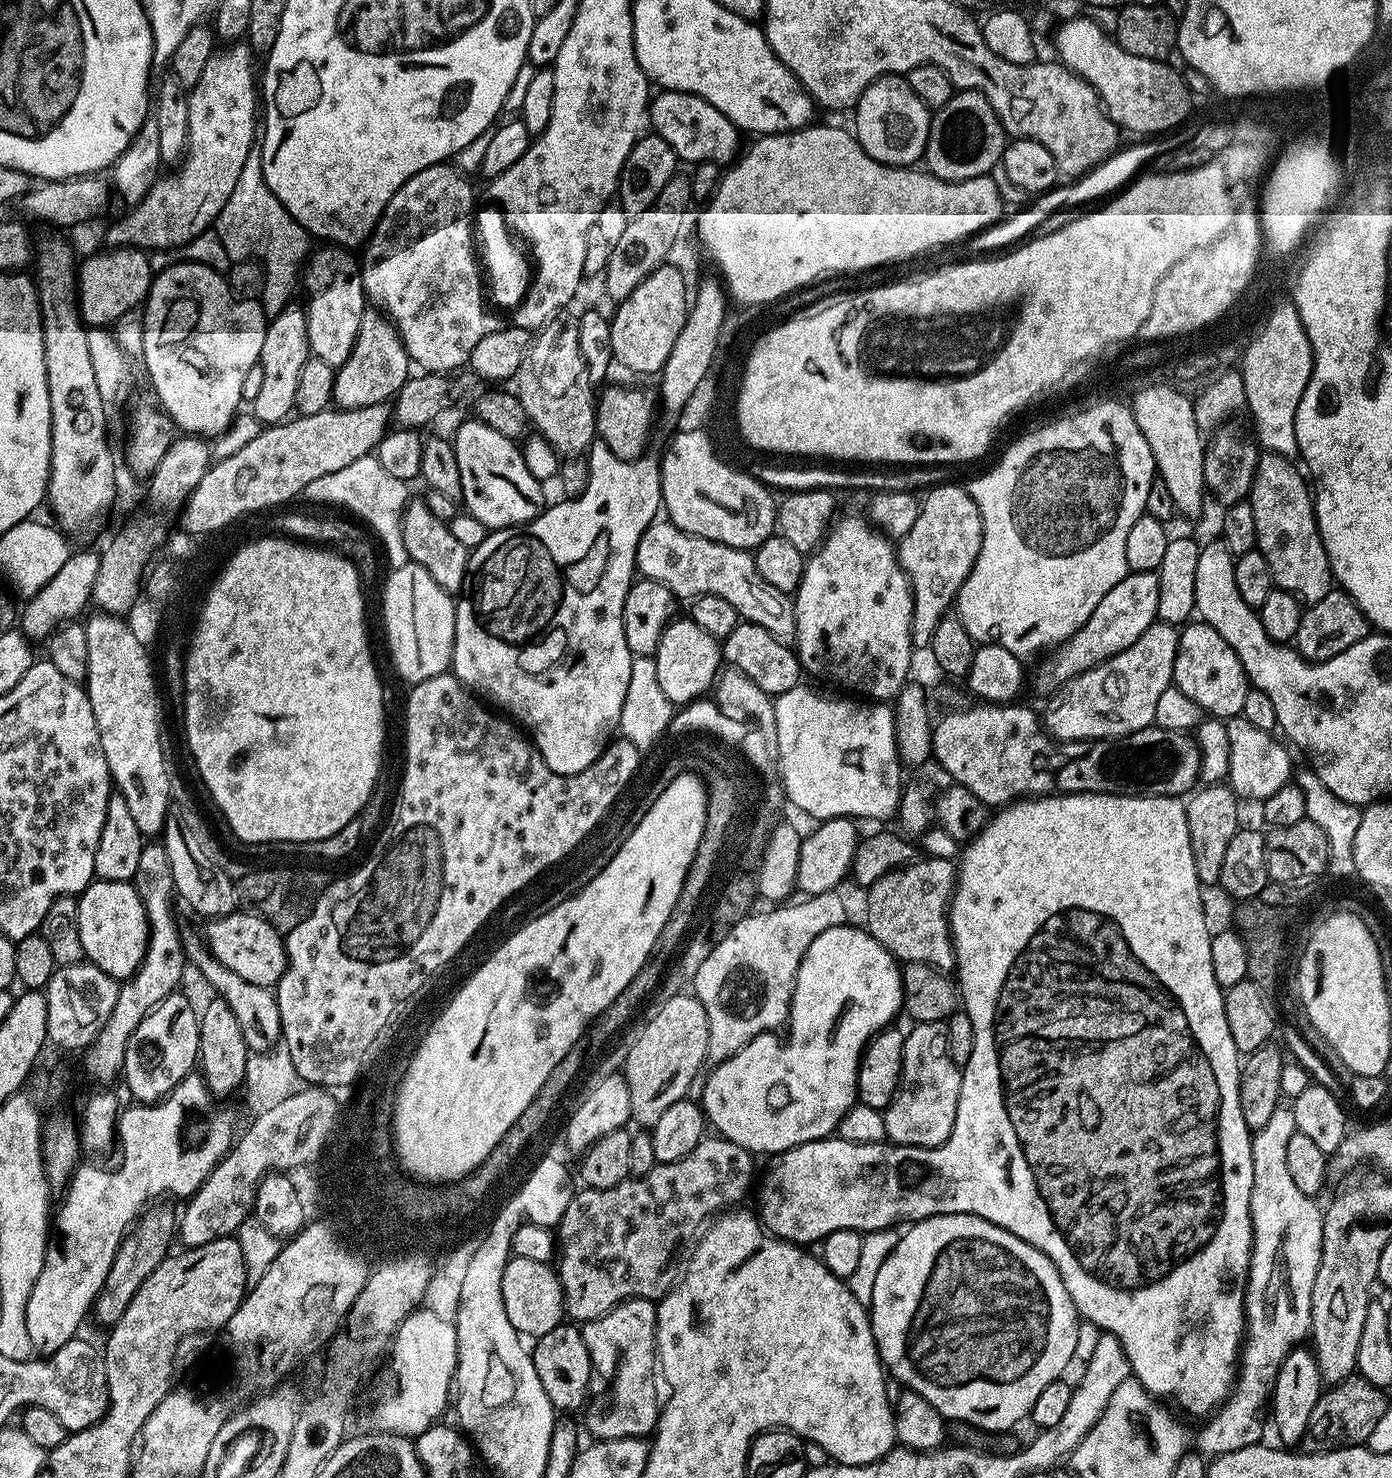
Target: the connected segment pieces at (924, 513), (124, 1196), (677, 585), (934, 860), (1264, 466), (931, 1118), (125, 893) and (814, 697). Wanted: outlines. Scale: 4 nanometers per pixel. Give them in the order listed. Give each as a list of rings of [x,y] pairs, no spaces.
[[[943,482],[929,487],[926,494],[914,527],[896,548],[896,559],[912,587],[912,642],[917,649],[931,645],[934,626],[949,615],[982,546],[982,518],[967,487]]]
[[[190,1075],[178,1082],[176,1089],[160,1103],[136,1102],[119,1113],[116,1135],[118,1149],[120,1148],[120,1165],[117,1168],[99,1168],[98,1165],[87,1162],[77,1167],[72,1179],[63,1189],[64,1201],[60,1204],[60,1213],[57,1216],[55,1213],[54,1216],[55,1227],[57,1224],[64,1235],[64,1257],[60,1264],[45,1262],[42,1274],[38,1274],[38,1282],[34,1282],[30,1302],[26,1302],[26,1331],[30,1334],[33,1353],[50,1357],[66,1342],[78,1336],[80,1323],[89,1319],[96,1295],[106,1282],[106,1274],[110,1274],[118,1246],[124,1241],[124,1235],[132,1225],[139,1220],[141,1212],[153,1202],[159,1201],[163,1192],[183,1198],[192,1197],[202,1187],[216,1164],[227,1155],[234,1143],[232,1116],[220,1104],[223,1103],[218,1102],[217,1097],[204,1085],[203,1076]]]
[[[657,518],[638,542],[636,570],[643,579],[669,588],[677,598],[718,594],[718,598],[730,602],[730,606],[738,610],[741,621],[762,626],[779,640],[795,641],[796,606],[793,597],[770,586],[770,582],[758,574],[756,557],[751,551],[678,530],[671,520]]]
[[[947,856],[920,858],[903,868],[894,868],[887,872],[878,882],[874,882],[866,890],[868,896],[868,924],[866,931],[874,937],[891,956],[904,964],[922,962],[926,966],[936,968],[939,972],[951,973],[956,967],[956,955],[952,945],[952,934],[948,930],[948,906],[952,902],[952,894],[956,890],[957,865]]]
[[[1263,451],[1258,458],[1248,501],[1254,510],[1256,548],[1270,563],[1273,585],[1309,605],[1333,591],[1334,577],[1313,525],[1315,501],[1311,487],[1294,463],[1293,459],[1277,452]]]
[[[945,1021],[913,1023],[904,1037],[902,1074],[894,1098],[883,1109],[887,1139],[909,1148],[936,1148],[945,1144],[954,1130],[960,1101],[961,1069],[948,1053],[948,1025]]]
[[[93,879],[79,893],[78,938],[82,938],[82,950],[91,963],[97,964],[117,982],[123,982],[138,970],[148,945],[148,919],[136,887],[127,880]]]
[[[797,686],[786,690],[786,694],[775,697],[774,700],[774,718],[778,722],[778,754],[780,755],[780,766],[778,769],[778,780],[784,785],[785,794],[787,796],[787,803],[791,805],[792,808],[796,807],[798,811],[805,812],[808,816],[813,816],[813,821],[823,822],[826,820],[833,820],[839,816],[847,816],[849,818],[857,818],[856,816],[865,816],[868,820],[888,820],[897,815],[900,810],[900,794],[902,791],[902,779],[900,780],[900,768],[902,769],[902,761],[900,758],[900,752],[896,748],[896,717],[894,715],[893,709],[889,707],[887,703],[884,702],[861,702],[856,698],[848,698],[852,700],[839,700],[836,696],[823,696],[820,692],[815,692],[812,688],[804,688],[805,686]]]

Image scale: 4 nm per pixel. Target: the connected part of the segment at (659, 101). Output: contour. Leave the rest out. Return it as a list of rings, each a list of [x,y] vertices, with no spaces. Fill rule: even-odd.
[[[660,90],[657,93],[651,97],[646,116],[650,128],[652,124],[651,131],[672,147],[677,161],[689,160],[692,166],[702,163],[728,166],[737,159],[742,133],[722,110],[714,110],[710,102],[689,92]]]

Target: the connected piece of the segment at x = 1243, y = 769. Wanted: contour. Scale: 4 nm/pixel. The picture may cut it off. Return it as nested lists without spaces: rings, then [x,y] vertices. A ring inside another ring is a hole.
[[[1244,715],[1233,716],[1226,723],[1226,734],[1230,737],[1230,770],[1227,783],[1237,797],[1262,802],[1270,798],[1282,786],[1293,779],[1294,763],[1292,756],[1279,744],[1273,733],[1258,730],[1258,726],[1246,722]]]

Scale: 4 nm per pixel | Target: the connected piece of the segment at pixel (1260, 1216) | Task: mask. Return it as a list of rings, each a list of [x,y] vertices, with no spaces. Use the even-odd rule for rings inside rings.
[[[1281,1106],[1252,1138],[1252,1257],[1248,1267],[1248,1287],[1244,1289],[1246,1335],[1240,1349],[1238,1375],[1232,1394],[1203,1421],[1198,1448],[1208,1458],[1261,1443],[1264,1424],[1266,1428],[1266,1409],[1280,1363],[1288,1352],[1305,1343],[1312,1326],[1310,1294],[1322,1258],[1324,1213],[1313,1197],[1298,1190],[1298,1185],[1290,1178],[1290,1169],[1286,1167],[1286,1145],[1295,1132],[1291,1107]]]

